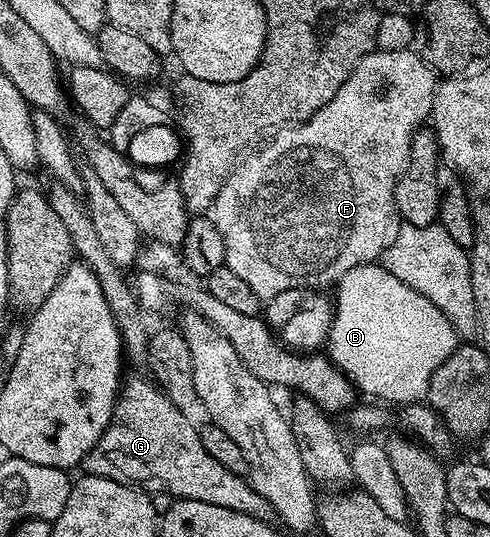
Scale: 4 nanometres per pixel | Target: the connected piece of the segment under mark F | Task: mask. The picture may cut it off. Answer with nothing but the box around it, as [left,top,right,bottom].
[213,48,436,300]

